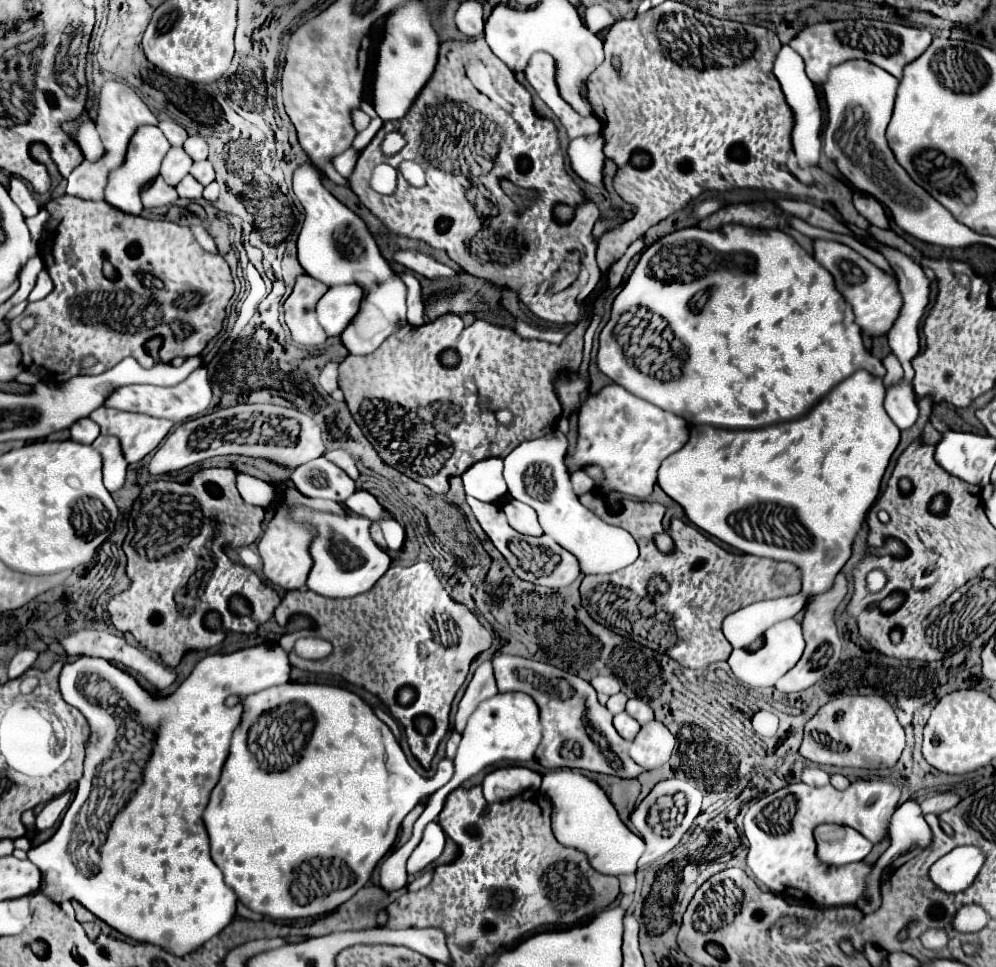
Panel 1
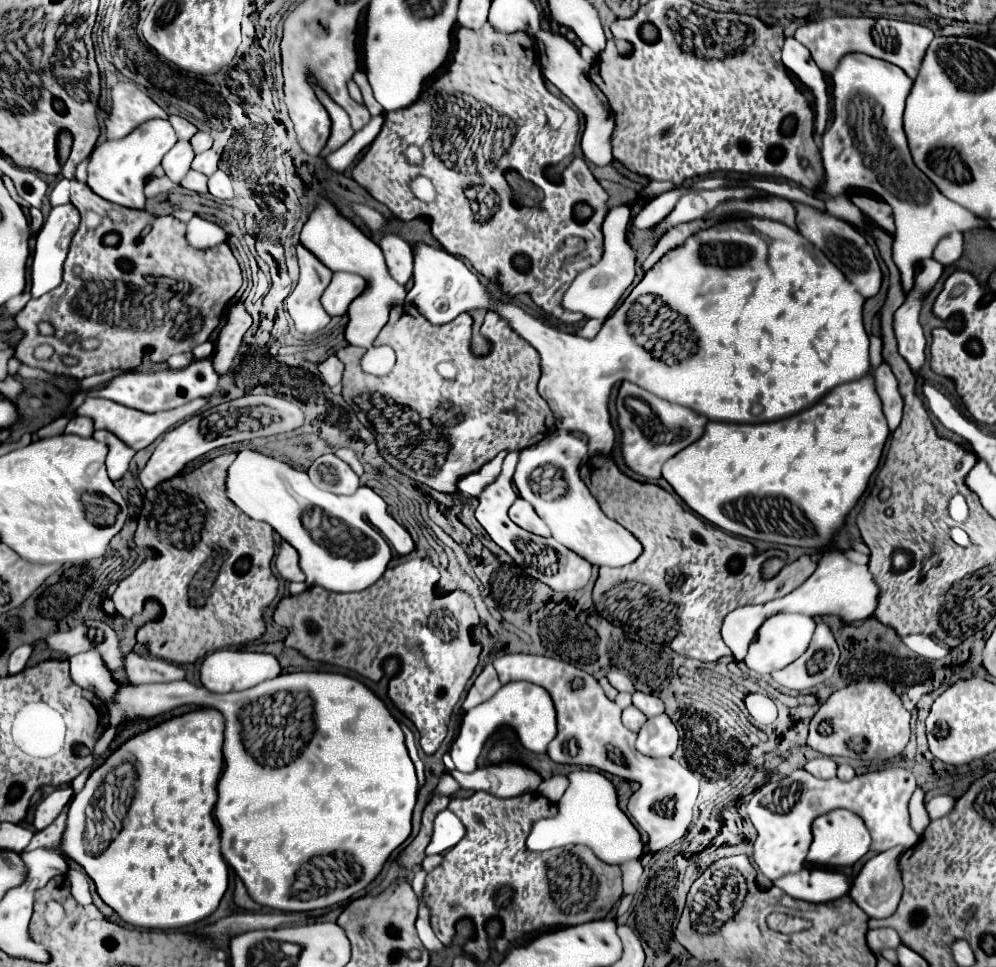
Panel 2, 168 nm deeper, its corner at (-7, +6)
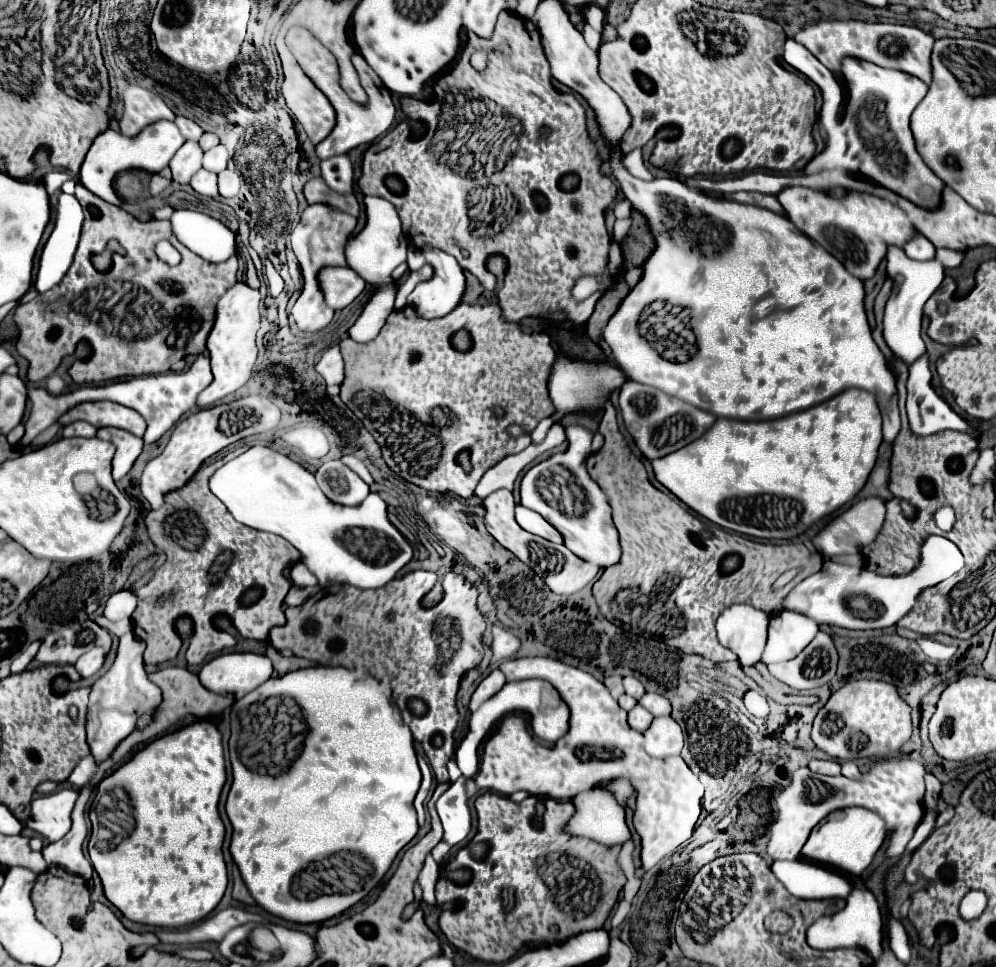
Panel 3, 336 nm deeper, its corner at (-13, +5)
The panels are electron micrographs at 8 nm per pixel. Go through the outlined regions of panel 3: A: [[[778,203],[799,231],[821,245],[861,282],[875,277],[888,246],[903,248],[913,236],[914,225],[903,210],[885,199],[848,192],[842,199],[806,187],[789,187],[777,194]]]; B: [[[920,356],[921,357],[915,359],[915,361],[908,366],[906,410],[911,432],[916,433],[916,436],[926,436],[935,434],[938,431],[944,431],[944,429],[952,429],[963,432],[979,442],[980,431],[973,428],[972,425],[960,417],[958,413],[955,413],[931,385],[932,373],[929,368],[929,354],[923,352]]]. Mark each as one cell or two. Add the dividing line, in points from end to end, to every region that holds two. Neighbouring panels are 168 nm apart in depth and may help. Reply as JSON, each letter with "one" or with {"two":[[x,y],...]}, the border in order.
{"A":"one","B":"one"}

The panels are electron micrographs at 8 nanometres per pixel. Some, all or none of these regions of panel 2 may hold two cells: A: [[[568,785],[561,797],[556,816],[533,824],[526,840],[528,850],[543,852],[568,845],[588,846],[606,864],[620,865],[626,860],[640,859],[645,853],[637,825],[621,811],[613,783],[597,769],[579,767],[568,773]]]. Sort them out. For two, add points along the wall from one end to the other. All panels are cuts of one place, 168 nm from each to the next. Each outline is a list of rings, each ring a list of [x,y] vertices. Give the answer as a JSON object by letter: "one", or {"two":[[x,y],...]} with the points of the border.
{"A":"one"}

